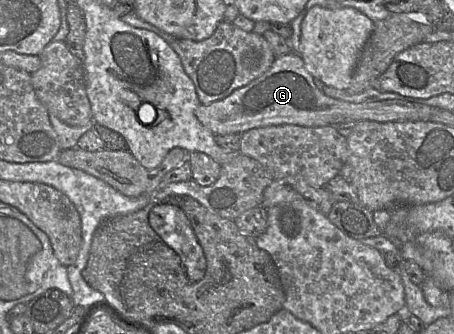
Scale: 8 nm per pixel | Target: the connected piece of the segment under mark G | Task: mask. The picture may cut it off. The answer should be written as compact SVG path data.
M288 53L276 57L263 75L236 89L226 98L209 105L201 104L195 110L195 116L216 136L242 134L254 128L283 124L320 127L358 121L428 121L432 110L431 106L400 100L350 103L326 96L313 81L313 77L304 67L301 56L297 53Z

